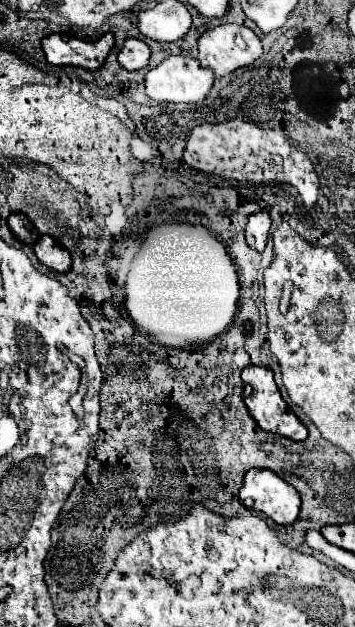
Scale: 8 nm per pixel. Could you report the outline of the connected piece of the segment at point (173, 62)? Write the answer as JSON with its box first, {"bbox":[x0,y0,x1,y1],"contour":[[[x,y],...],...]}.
{"bbox":[145,56,213,102],"contour":[[[169,56],[145,76],[145,92],[157,102],[203,102],[213,88],[213,70],[203,68],[197,58]]]}

